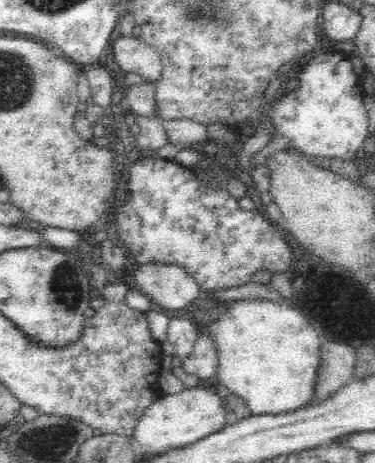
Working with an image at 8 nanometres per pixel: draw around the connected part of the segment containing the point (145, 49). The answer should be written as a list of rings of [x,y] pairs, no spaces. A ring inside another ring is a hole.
[[[122,34],[113,39],[114,59],[121,69],[140,75],[145,82],[154,82],[162,74],[163,62],[159,52],[140,37]]]

